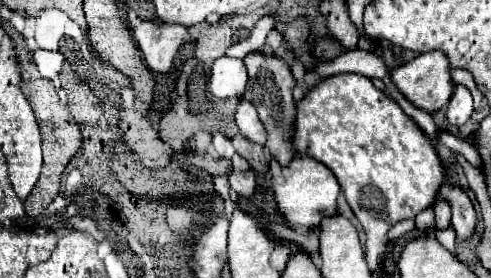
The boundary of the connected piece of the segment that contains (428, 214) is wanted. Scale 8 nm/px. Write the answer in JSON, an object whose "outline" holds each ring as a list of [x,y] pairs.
{"outline":[[[434,205],[424,209],[424,211],[420,211],[420,213],[416,215],[416,219],[414,219],[414,221],[416,221],[416,227],[421,231],[433,229],[434,224],[431,223],[434,222],[434,217]]]}

